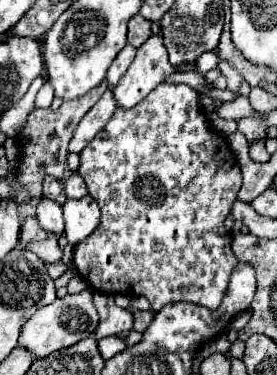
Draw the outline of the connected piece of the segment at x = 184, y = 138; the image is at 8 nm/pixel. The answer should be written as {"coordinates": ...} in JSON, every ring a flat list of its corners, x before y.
{"coordinates":[[157,85,141,103,137,103,131,109,117,107,111,121,95,135,95,139,79,153,81,165,79,173,87,183,89,195,99,203,101,207,101,223,99,227,81,243,77,243,77,269,83,275,85,283,93,291,103,291,111,295,127,295,127,297,147,297,151,303,153,311,159,311,163,305,177,303,177,301,187,301,195,305,203,305,207,309,217,309,221,303,227,285,229,285,229,273,233,273,233,265,237,265,237,257,231,251,231,233,225,229,223,221,229,215,229,209,233,207,233,201,237,199,239,187,241,187,241,169,237,165,237,157,233,157,233,151,229,149,229,141,223,133,217,133,207,119,207,113,199,105,199,91,189,87,189,85]]}

